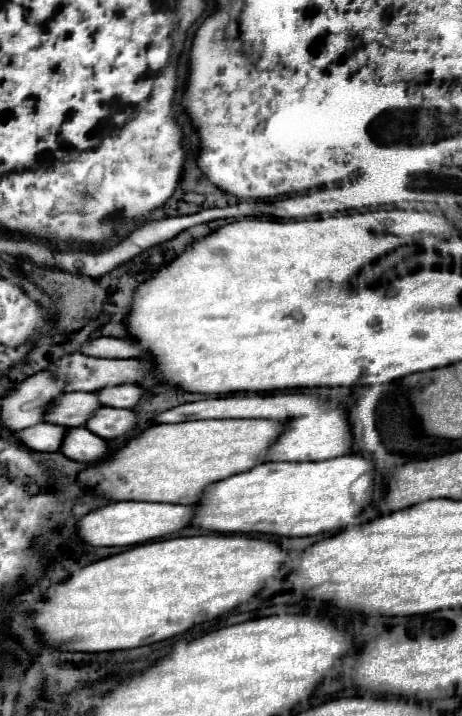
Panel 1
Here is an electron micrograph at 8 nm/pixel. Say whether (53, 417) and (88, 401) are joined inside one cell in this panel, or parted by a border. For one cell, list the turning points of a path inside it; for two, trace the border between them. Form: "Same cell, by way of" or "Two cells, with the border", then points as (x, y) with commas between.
Same cell, by way of (71, 409)

